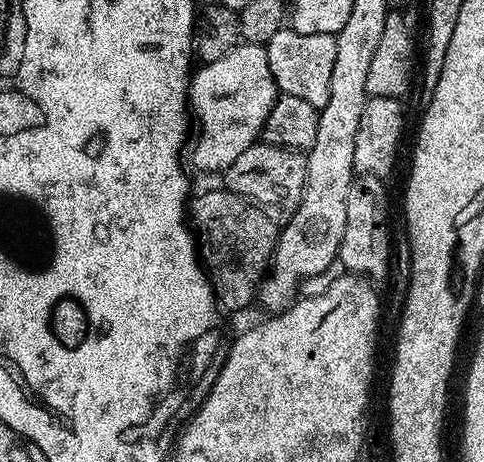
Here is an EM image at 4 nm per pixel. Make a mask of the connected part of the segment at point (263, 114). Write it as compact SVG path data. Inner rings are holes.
M239 42L237 47L224 53L217 61L202 63L193 72L190 81L190 93L188 96L188 107L196 120L196 131L198 127L198 140L193 143L188 151L188 163L198 171L218 171L225 173L232 161L244 153L252 144L259 142L262 126L266 123L268 113L272 109L274 100L278 98L280 92L272 77L272 69L268 65L268 53L261 43Z

